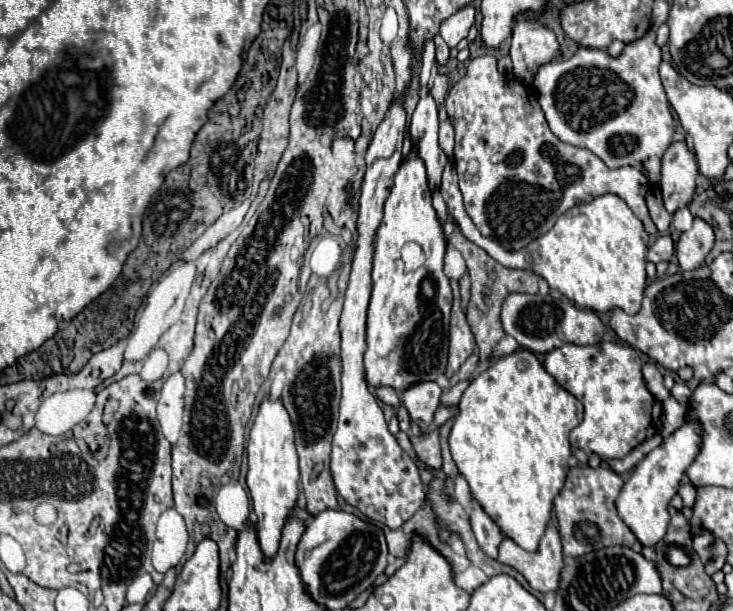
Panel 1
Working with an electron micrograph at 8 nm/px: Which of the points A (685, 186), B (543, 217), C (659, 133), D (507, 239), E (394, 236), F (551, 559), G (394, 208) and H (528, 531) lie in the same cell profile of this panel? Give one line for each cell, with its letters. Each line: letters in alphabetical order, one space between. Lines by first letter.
A
B D
C
E G
F
H

